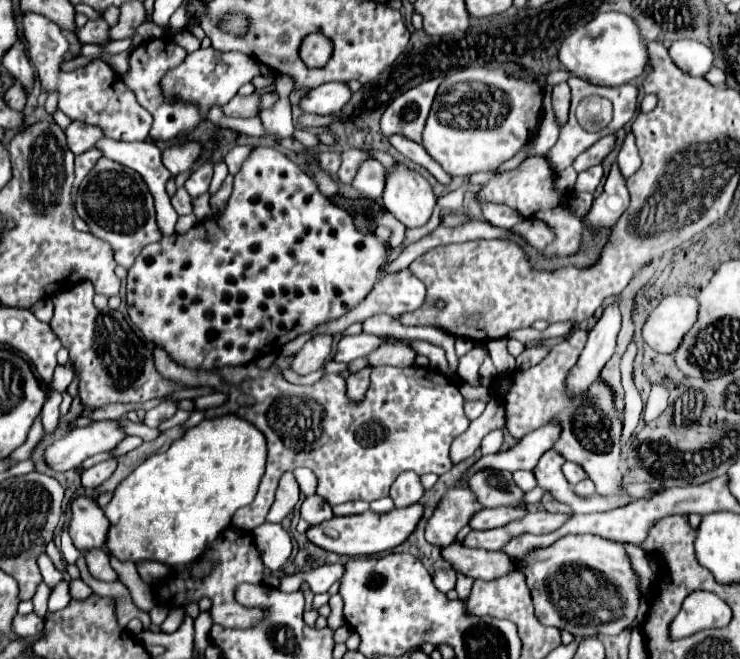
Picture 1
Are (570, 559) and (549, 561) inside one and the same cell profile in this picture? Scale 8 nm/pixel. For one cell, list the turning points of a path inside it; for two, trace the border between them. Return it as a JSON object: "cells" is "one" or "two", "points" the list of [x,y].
{"cells":"one","points":[[559,558]]}

